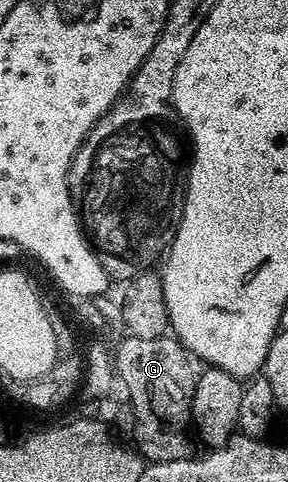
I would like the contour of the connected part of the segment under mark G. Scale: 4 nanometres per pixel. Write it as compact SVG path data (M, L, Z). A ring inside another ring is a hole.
M164 335L153 339L125 336L115 349L113 369L118 380L127 388L135 427L134 448L148 462L176 461L192 456L193 422L191 398L195 395L196 370L191 370L189 354L174 336Z

